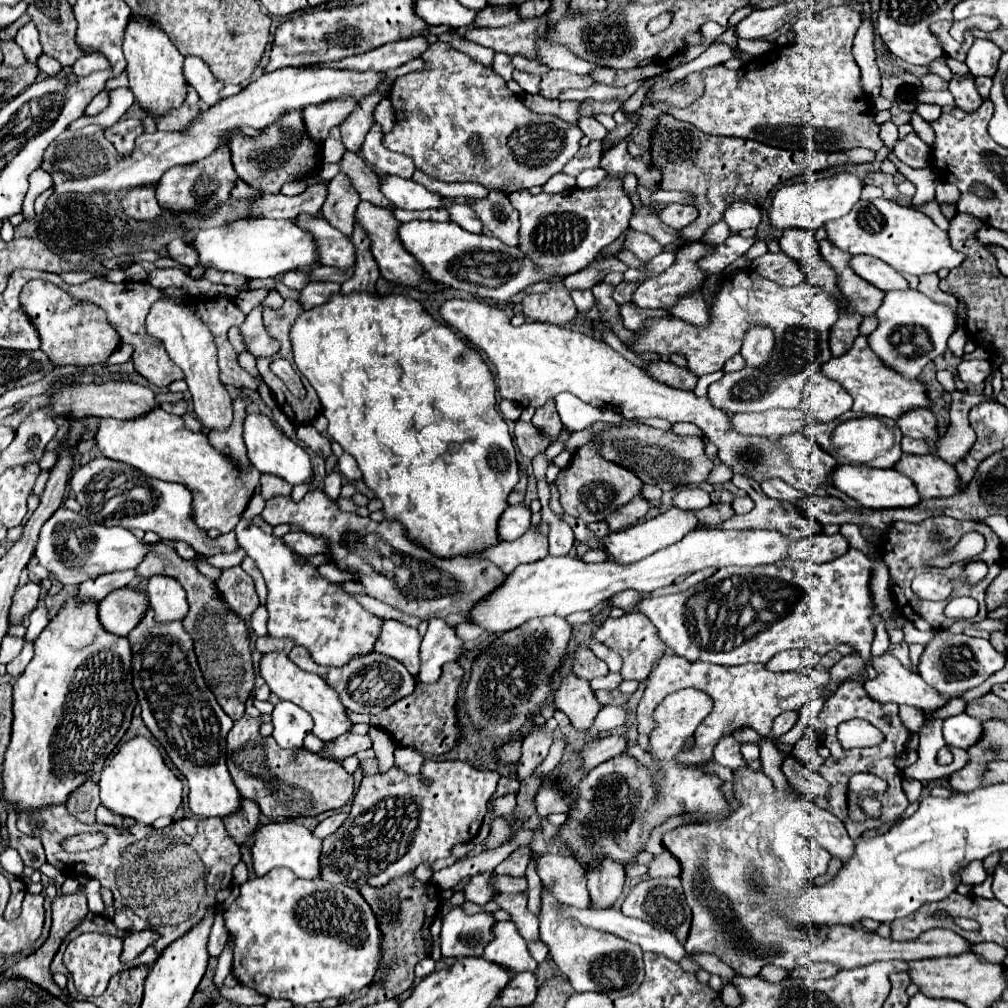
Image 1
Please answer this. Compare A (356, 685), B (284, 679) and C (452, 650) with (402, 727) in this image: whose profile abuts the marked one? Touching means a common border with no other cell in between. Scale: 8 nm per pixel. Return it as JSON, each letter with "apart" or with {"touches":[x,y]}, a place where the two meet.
{"A":{"touches":[387,707]},"B":{"touches":[349,717]},"C":{"touches":[439,673]}}

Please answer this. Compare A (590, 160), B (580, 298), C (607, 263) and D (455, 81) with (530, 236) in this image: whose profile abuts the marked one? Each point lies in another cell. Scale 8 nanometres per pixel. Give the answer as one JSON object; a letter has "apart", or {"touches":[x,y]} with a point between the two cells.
{"A":{"touches":[600,158]},"B":"apart","C":{"touches":[581,269]},"D":{"touches":[519,190]}}

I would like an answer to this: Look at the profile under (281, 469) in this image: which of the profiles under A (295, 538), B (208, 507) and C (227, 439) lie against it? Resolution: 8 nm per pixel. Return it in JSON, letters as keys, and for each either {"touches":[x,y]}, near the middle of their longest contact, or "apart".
{"A":"apart","B":{"touches":[257,469]},"C":{"touches":[243,441]}}

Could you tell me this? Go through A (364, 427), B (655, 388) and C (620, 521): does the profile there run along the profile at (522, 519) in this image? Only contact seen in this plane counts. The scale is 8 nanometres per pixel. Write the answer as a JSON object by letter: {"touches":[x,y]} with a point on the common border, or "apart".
{"A":{"touches":[497,523]},"B":"apart","C":"apart"}

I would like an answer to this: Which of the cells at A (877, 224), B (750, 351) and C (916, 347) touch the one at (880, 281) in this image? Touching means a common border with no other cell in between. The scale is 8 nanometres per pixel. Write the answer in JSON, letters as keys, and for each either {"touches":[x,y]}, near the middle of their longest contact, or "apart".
{"A":{"touches":[881,260]},"B":"apart","C":{"touches":[896,289]}}

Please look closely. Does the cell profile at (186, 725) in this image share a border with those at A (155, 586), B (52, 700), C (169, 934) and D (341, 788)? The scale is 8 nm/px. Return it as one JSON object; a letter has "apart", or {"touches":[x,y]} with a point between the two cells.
{"A":{"touches":[158,622]},"B":{"touches":[131,670]},"C":{"touches":[207,817]},"D":{"touches":[227,765]}}

